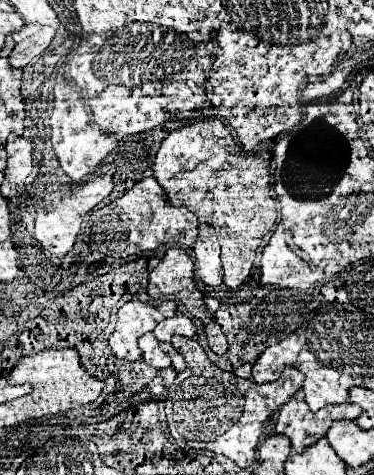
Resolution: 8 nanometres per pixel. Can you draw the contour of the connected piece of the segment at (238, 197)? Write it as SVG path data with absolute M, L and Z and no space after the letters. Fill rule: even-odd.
M206 118L166 136L156 160L154 178L174 206L186 204L200 222L216 230L222 246L224 284L238 288L250 274L262 238L276 222L276 200L270 174L270 142L246 152L234 130L218 118Z

